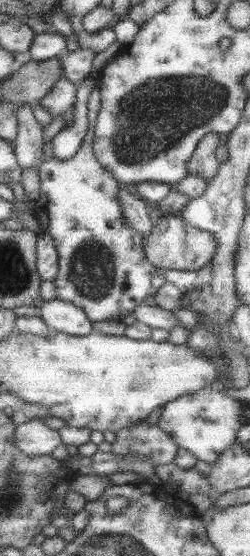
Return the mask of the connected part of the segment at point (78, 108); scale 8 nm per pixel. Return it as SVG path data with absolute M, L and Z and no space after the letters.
M87 77L76 86L70 125L64 126L51 138L53 158L65 160L71 157L77 151L81 141L85 139L86 108L91 90L93 90L93 85L91 81L87 81Z

